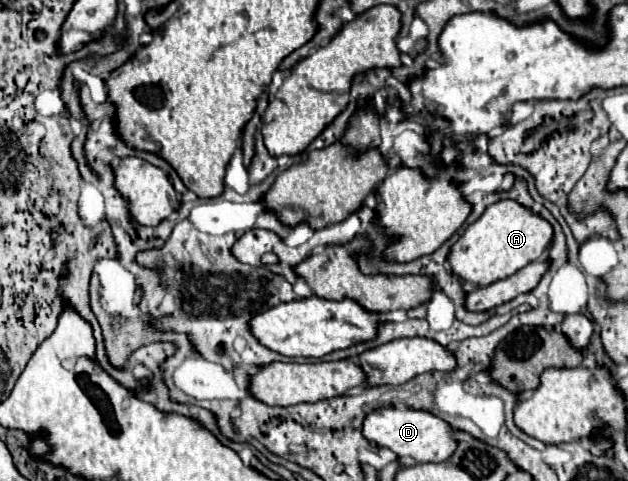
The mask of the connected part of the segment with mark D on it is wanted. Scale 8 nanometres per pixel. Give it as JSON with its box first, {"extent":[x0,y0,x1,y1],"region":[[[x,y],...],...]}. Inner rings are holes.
{"extent":[363,405,457,463],"region":[[[389,405],[389,407],[381,407],[373,411],[369,417],[365,417],[363,433],[377,447],[387,447],[395,451],[399,457],[413,457],[419,463],[447,461],[457,449],[457,439],[455,439],[457,431],[445,419],[429,411],[411,409],[411,407]]]}

